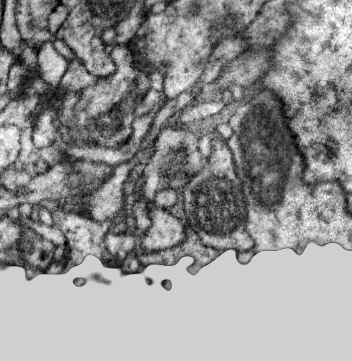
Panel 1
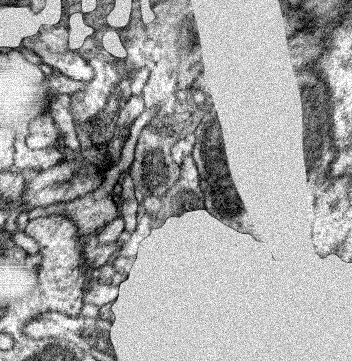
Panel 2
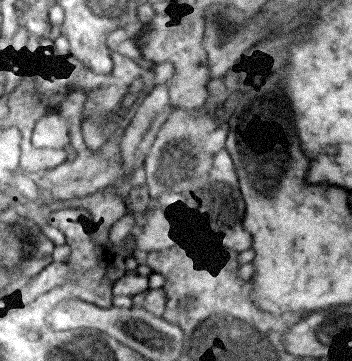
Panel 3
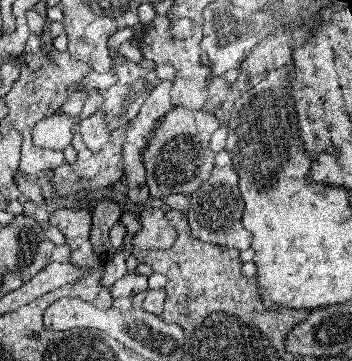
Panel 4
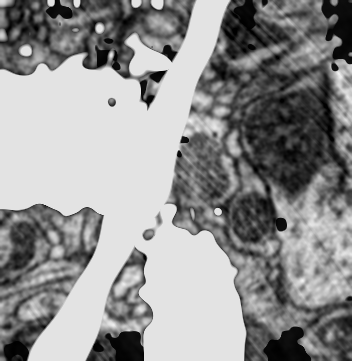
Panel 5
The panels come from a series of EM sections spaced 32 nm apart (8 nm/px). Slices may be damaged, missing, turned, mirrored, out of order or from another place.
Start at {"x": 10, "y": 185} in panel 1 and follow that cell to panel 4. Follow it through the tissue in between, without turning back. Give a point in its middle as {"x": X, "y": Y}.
{"x": 29, "y": 189}

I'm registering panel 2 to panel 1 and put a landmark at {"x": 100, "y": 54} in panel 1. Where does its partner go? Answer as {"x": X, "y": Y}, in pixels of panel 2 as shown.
{"x": 75, "y": 62}

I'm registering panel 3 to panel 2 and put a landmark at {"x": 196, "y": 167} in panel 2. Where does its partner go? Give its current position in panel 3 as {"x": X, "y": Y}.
{"x": 231, "y": 156}

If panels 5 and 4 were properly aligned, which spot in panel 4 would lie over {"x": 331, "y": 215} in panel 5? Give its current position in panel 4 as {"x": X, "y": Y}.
{"x": 302, "y": 205}

